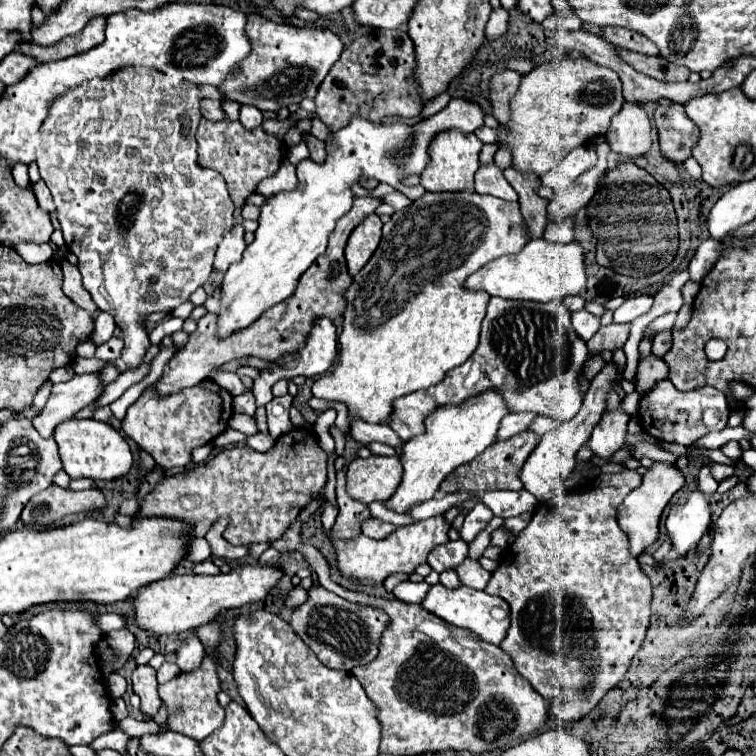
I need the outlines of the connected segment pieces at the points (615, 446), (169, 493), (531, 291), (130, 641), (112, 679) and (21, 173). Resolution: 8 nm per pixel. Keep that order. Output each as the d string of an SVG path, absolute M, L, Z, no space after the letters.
M621 407L613 411L605 411L601 423L593 429L589 441L585 447L593 451L595 457L609 461L615 451L619 451L627 437L627 421L631 415L627 415Z
M293 429L281 435L275 445L259 453L247 445L235 445L219 451L213 459L195 465L183 473L173 477L165 477L141 503L139 515L141 517L169 517L189 523L195 537L205 537L211 525L219 517L229 517L231 523L227 525L223 537L231 545L249 545L261 541L275 541L283 537L283 533L291 527L291 523L299 517L301 509L309 505L309 501L323 489L327 481L327 453L319 447L317 437L307 429Z
M531 239L521 253L499 257L467 279L469 289L483 289L493 297L499 295L505 299L527 299L539 303L563 299L569 295L581 295L585 283L585 251L581 243L571 241L561 245L545 239Z
M119 629L119 631L111 631L107 635L107 643L117 651L121 661L127 661L127 657L131 655L133 647L135 647L135 635L129 629Z
M109 673L105 677L105 687L107 687L109 697L117 699L117 697L123 697L123 693L127 689L127 683L125 683L125 679L119 673Z
M17 163L17 165L13 167L13 179L15 179L15 183L19 183L21 187L27 187L29 175L27 175L27 165L25 165L25 163Z

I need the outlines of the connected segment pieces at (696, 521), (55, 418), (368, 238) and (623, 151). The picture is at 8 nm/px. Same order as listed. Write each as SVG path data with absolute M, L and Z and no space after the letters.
M697 489L681 493L665 521L673 551L685 557L693 547L699 545L703 533L709 527L709 521L711 511L707 497Z
M75 375L67 383L57 383L51 389L45 409L37 417L33 417L33 425L43 437L51 437L57 423L75 417L77 411L95 401L99 395L99 375Z
M371 213L363 219L363 223L359 223L353 229L353 233L349 235L347 247L345 247L349 275L357 275L363 269L363 265L369 261L369 257L373 255L373 251L377 249L381 241L381 227L383 223L379 215Z
M625 103L611 119L605 139L611 145L611 151L625 159L647 155L651 149L651 123L643 105Z

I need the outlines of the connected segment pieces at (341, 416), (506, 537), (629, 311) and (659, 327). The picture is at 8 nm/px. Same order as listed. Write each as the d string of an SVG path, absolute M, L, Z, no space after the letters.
M335 403L332 407L337 412L335 424L340 428L345 435L349 435L350 429L348 426L348 410L343 403Z
M497 529L491 533L491 545L497 545L497 547L509 547L511 543L515 542L516 535L510 532L503 531L503 529Z
M637 295L627 299L619 309L613 313L615 323L631 323L633 319L645 315L653 305L653 295Z
M665 313L665 315L657 317L657 319L653 319L653 321L647 325L647 329L649 329L651 333L667 331L667 329L673 327L673 321L675 321L675 313Z

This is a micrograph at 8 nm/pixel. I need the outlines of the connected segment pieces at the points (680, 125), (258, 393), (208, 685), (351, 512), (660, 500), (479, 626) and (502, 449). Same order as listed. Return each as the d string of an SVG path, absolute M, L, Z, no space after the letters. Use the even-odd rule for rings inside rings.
M681 105L655 109L653 121L659 133L663 157L673 163L683 163L691 155L693 143L697 143L697 125L685 115Z
M317 319L317 323L313 325L313 331L309 333L309 339L307 339L307 345L297 351L297 353L289 353L289 355L283 355L269 371L261 371L261 377L255 379L255 385L253 385L253 395L255 395L255 401L257 401L257 407L265 407L269 401L271 401L271 387L273 383L277 383L279 379L291 379L295 375L305 375L305 377L317 377L317 375L323 375L331 369L331 365L335 363L339 355L339 349L337 349L337 333L335 333L335 325L331 319Z
M211 623L211 625L201 625L197 629L201 643L205 645L205 659L203 665L191 673L179 673L175 679L159 685L159 697L161 701L169 707L169 717L167 717L167 725L171 731L179 731L187 737L193 737L197 741L205 739L207 735L211 735L215 729L219 729L223 725L225 719L225 711L223 707L217 703L217 693L221 691L219 685L219 677L215 673L215 661L213 661L213 651L221 639L221 631L219 625ZM181 707L181 713L175 713L175 709Z
M345 469L337 473L337 503L339 515L331 529L331 537L355 539L361 533L361 523L365 521L365 517L369 517L369 509L367 505L349 499L349 495L345 493Z
M655 461L643 475L643 481L639 487L635 487L625 501L621 503L621 507L617 509L617 519L619 519L619 527L625 529L625 533L629 535L629 549L633 553L633 557L637 557L639 553L647 551L659 535L659 517L665 509L665 505L669 503L669 499L685 485L685 477L683 473L671 465L671 463L659 463Z
M433 585L427 593L427 597L423 599L423 607L427 611L433 611L437 617L447 621L449 625L457 625L457 627L473 631L475 635L479 635L487 643L499 645L505 639L507 629L509 629L509 605L507 605L507 601L499 599L495 595L489 595L485 591L465 587L465 585L461 585L457 589Z
M531 429L519 433L511 439L497 441L481 453L481 459L473 459L473 463L465 463L465 467L457 467L453 473L449 473L445 477L445 481L441 483L441 489L445 493L457 493L457 491L485 493L485 491L491 491L491 489L523 489L519 475L521 475L521 469L523 469L523 465L529 457L529 453L535 449L537 441L539 439Z

